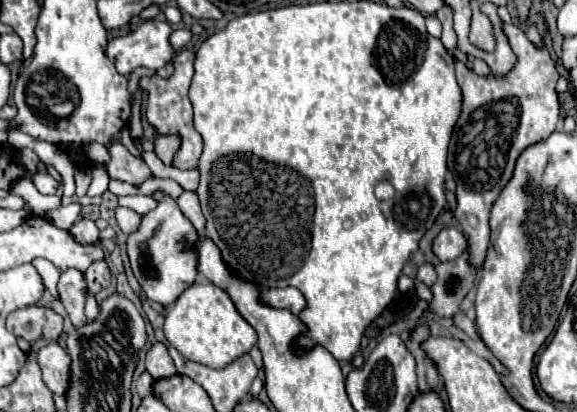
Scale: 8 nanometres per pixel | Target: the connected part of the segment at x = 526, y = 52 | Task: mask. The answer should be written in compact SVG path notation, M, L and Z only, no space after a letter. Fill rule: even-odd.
M515 24L503 26L505 34L509 36L511 48L519 58L517 66L509 74L505 74L503 78L481 78L475 72L467 70L465 64L457 62L457 82L463 90L463 112L455 124L449 146L449 172L457 182L455 216L463 232L469 236L471 264L477 268L483 264L489 246L489 210L503 186L509 182L515 160L527 146L545 140L559 122L559 94L555 90L559 72L547 46L535 46L525 36L523 28ZM505 98L517 98L519 108L513 116L513 122L509 122L507 116L475 116L479 108Z

